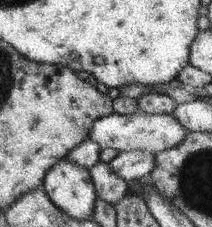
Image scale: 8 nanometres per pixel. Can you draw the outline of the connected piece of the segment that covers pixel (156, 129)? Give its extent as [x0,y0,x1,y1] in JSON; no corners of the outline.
[88,108,187,154]

